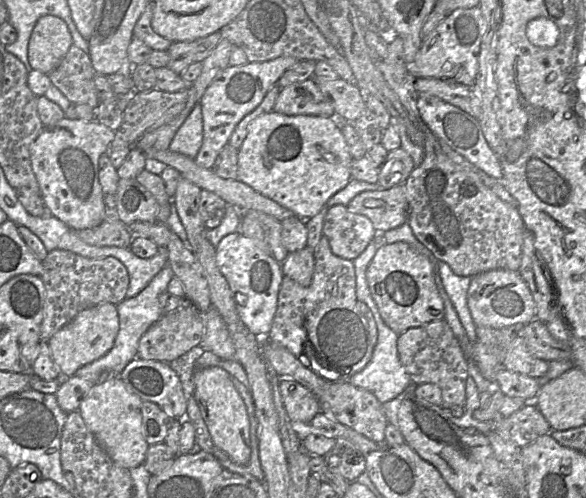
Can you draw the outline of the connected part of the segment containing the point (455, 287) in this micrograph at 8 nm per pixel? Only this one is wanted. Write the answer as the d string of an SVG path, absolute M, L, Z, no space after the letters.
M438 262L438 273L468 339L471 342L477 340L476 325L467 306L467 291L472 277L456 275L445 262Z

